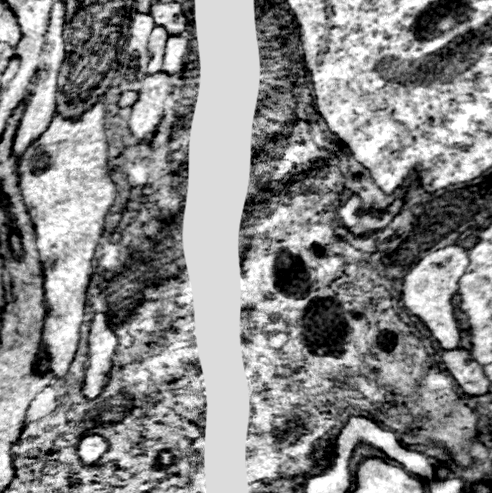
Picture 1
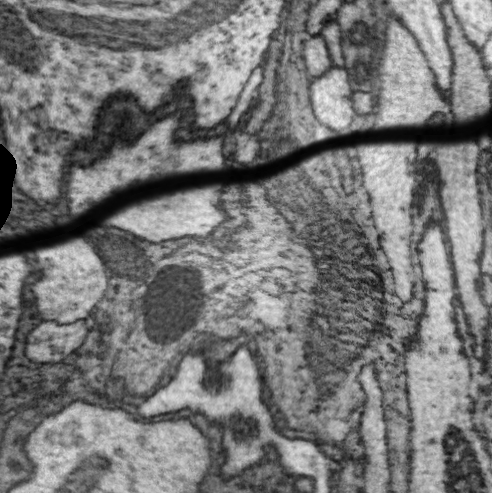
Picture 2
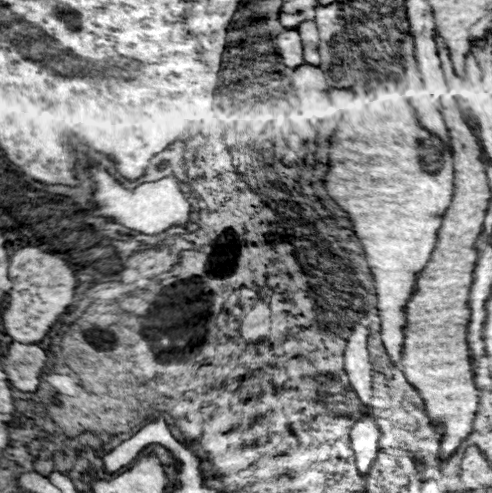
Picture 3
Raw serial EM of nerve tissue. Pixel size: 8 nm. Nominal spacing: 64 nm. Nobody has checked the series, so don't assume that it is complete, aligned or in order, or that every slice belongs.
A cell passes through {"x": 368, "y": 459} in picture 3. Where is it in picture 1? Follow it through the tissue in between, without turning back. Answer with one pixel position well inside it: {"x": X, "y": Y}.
{"x": 92, "y": 447}

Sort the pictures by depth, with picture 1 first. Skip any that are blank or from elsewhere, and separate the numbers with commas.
1, 3, 2

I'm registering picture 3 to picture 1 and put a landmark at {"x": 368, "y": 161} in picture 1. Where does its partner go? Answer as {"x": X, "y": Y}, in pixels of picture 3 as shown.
{"x": 147, "y": 153}

